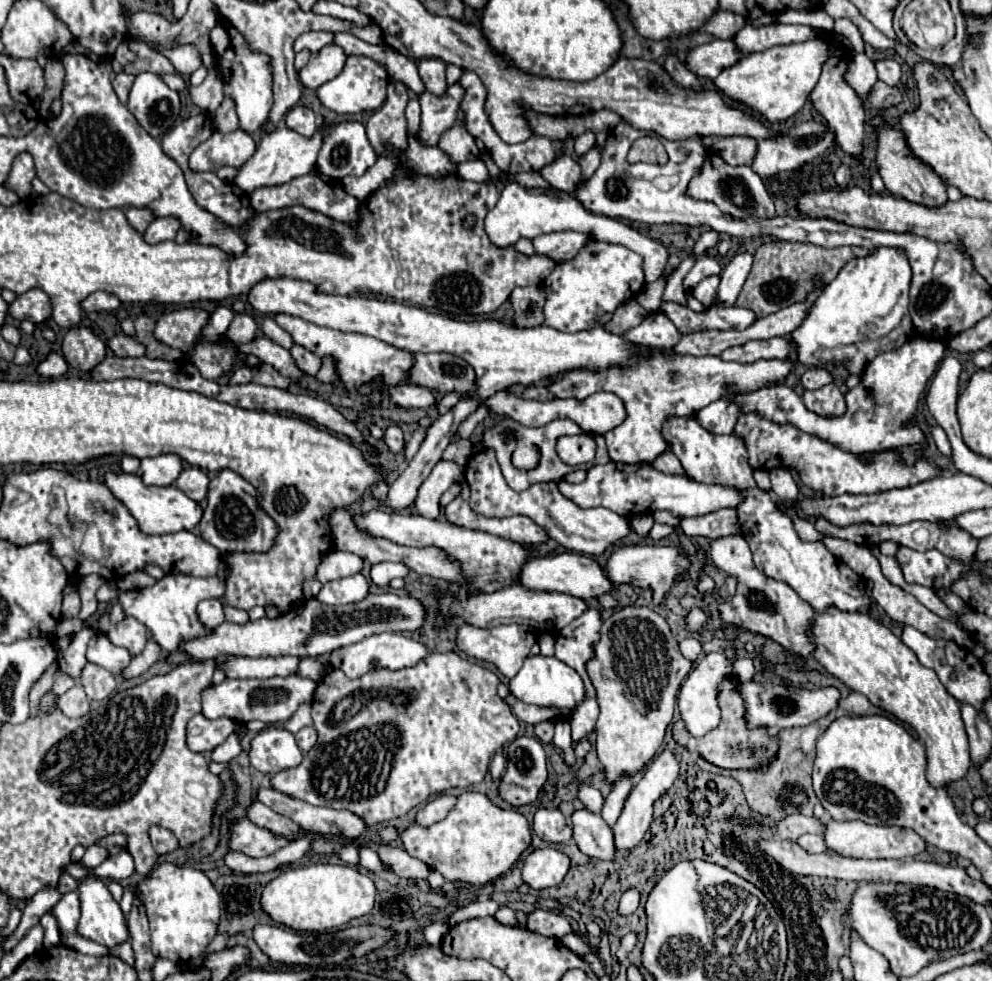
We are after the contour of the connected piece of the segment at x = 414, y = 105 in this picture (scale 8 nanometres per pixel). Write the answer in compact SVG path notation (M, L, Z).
M409 100L407 102L405 116L407 116L407 130L409 130L409 134L417 134L417 130L419 130L419 116L421 116L419 100Z

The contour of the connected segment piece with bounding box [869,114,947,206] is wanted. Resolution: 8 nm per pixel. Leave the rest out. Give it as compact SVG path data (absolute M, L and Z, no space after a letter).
M875 114L869 124L875 134L875 162L877 162L879 174L885 182L885 188L891 194L901 196L911 202L917 202L917 204L925 204L925 206L945 204L947 192L945 192L943 180L935 174L935 170L931 170L931 166L927 166L923 160L919 160L919 158L915 158L915 154L911 154L905 134L897 126L889 124L883 118L883 114Z

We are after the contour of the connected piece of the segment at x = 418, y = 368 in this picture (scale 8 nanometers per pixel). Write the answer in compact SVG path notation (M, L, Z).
M413 352L413 366L407 370L405 380L441 394L457 390L465 396L475 390L473 368L463 358L447 352Z

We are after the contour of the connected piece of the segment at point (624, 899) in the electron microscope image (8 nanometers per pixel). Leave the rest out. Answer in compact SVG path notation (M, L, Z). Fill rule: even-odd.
M629 888L629 890L621 896L619 914L623 914L623 916L633 914L633 912L639 908L639 900L641 900L641 892L639 892L637 888Z

